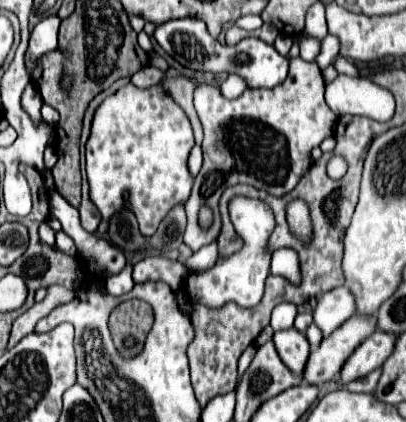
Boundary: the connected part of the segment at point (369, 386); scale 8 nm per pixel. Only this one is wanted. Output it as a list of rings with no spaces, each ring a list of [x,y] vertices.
[[[374,370],[368,376],[364,376],[362,380],[350,382],[348,384],[348,390],[350,392],[374,392],[376,390],[376,384],[378,384],[378,378],[380,378],[380,370]]]

